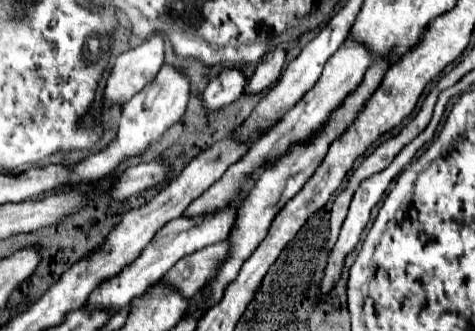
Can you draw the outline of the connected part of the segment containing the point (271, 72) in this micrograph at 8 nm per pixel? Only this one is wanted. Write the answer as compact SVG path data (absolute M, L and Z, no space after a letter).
M273 49L273 51L269 51L269 53L261 59L261 63L257 65L253 77L247 81L245 93L247 93L247 95L255 95L255 93L261 93L263 89L267 89L269 85L273 85L273 83L279 79L279 75L281 75L283 61L285 61L283 49Z

